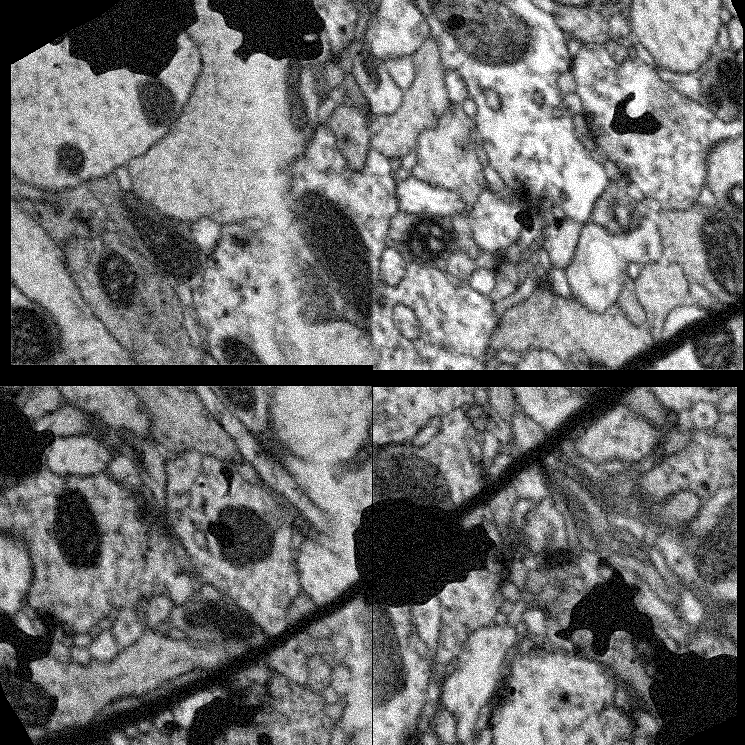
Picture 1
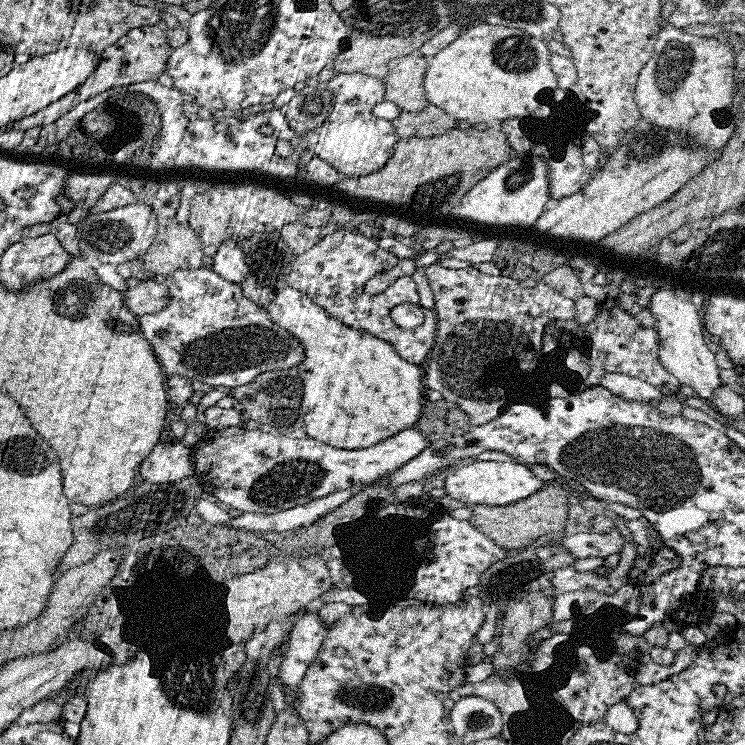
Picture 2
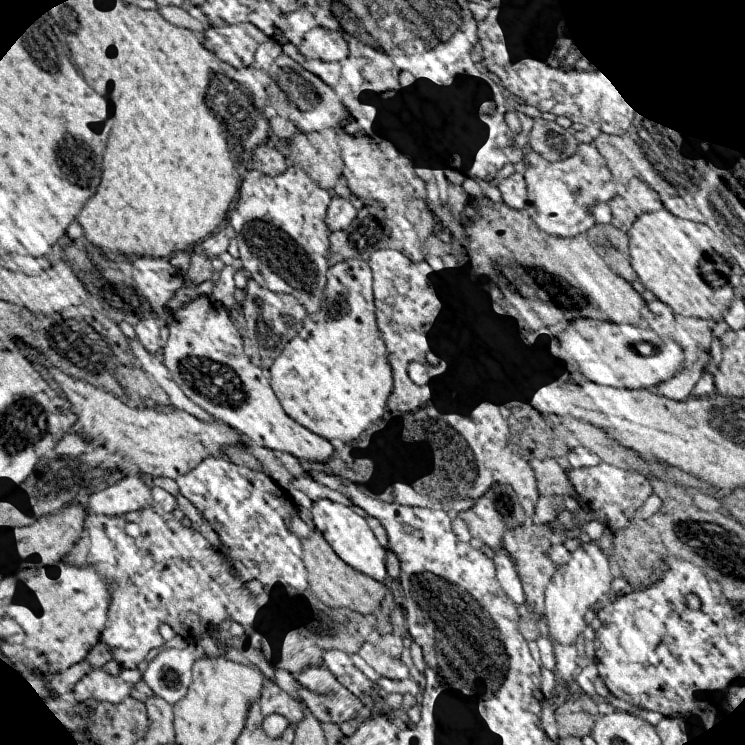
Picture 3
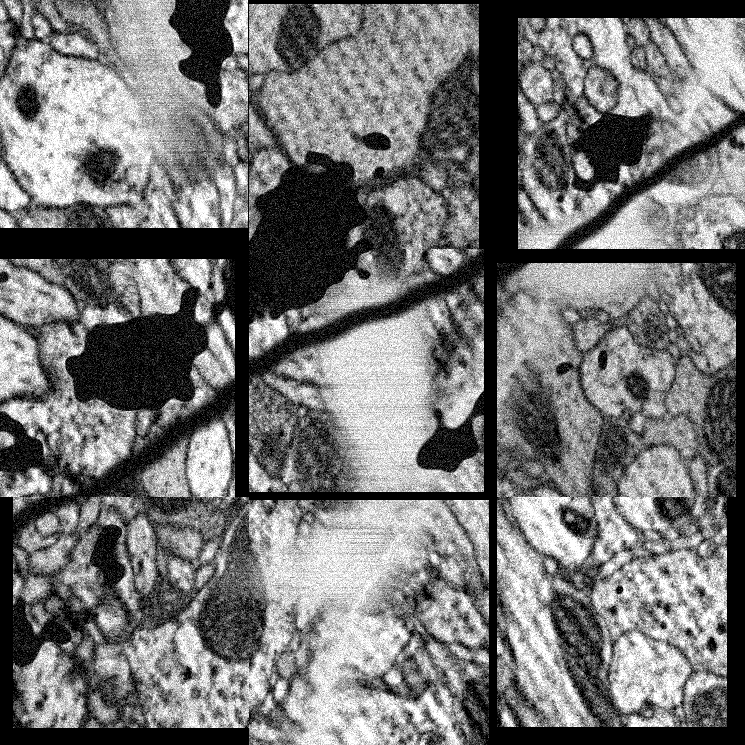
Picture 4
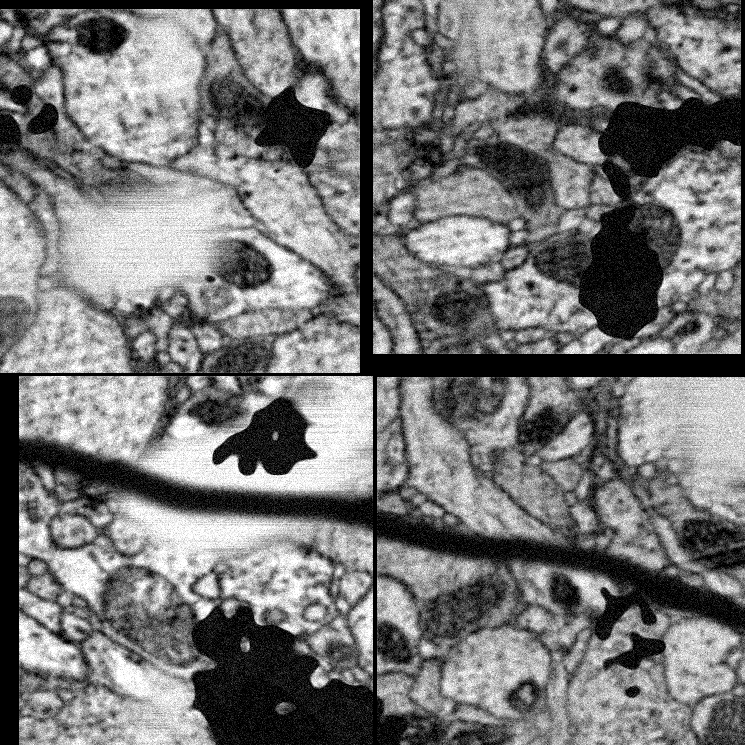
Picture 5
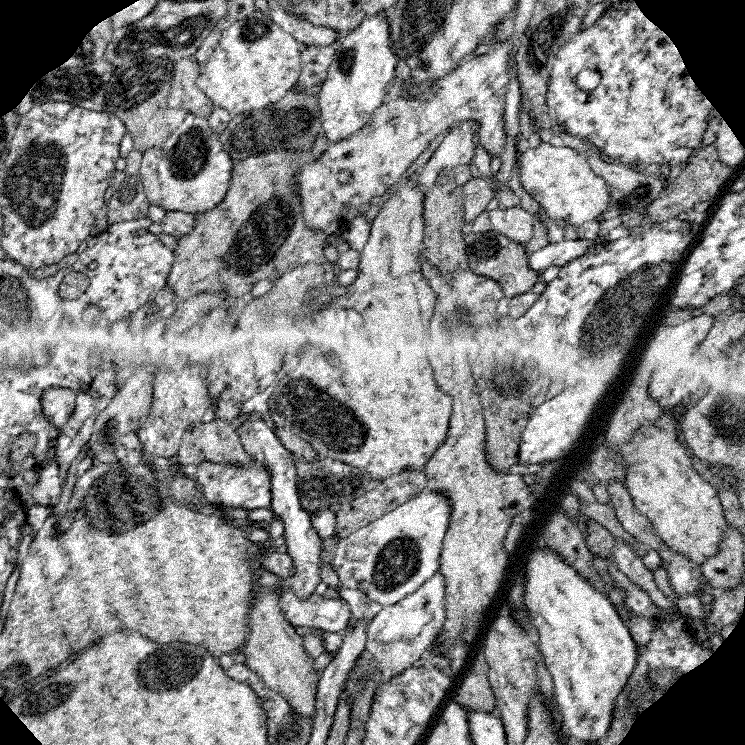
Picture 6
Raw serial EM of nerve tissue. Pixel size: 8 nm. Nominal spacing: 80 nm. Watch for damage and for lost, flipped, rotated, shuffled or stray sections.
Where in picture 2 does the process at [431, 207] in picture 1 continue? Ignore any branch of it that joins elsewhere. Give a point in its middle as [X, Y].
[229, 261]

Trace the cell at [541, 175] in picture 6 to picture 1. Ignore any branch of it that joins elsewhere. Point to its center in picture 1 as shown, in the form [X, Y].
[473, 684]

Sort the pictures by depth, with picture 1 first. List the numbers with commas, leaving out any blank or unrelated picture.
1, 2, 3, 4, 5, 6

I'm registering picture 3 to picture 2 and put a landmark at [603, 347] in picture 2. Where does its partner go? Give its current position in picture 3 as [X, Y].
[521, 544]

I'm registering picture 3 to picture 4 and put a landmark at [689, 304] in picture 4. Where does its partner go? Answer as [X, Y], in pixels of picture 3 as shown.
[562, 95]

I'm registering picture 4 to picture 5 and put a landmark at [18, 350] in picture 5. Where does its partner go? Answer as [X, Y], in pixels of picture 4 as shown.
[325, 56]

